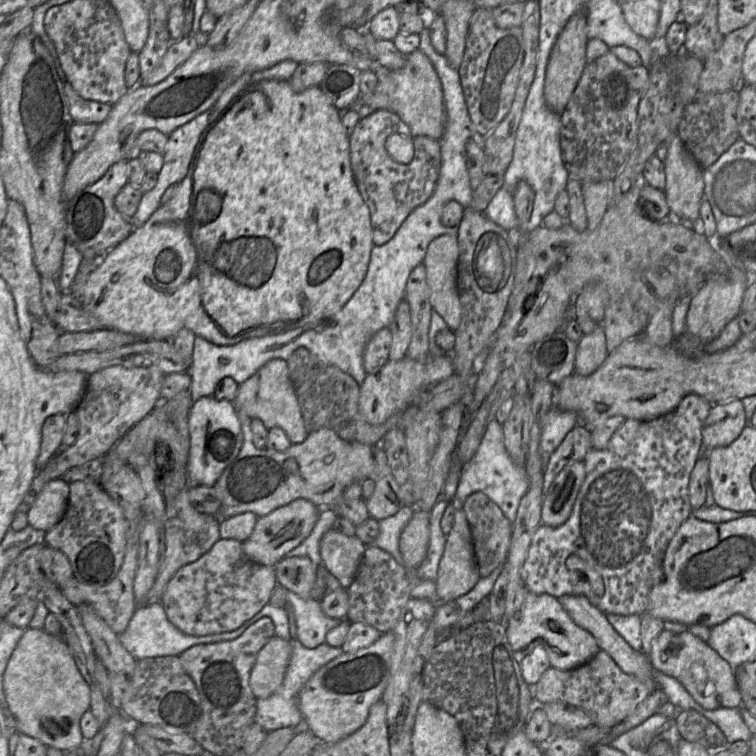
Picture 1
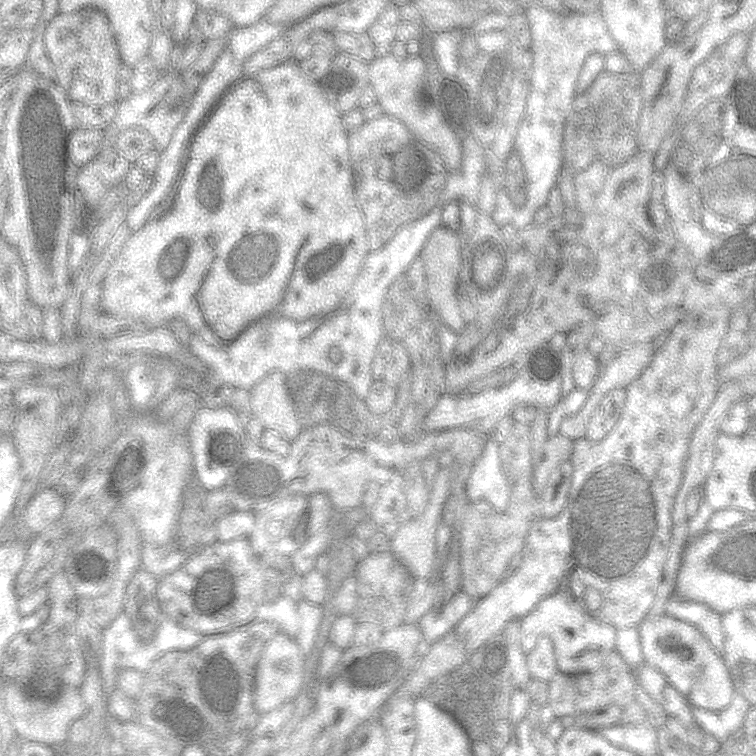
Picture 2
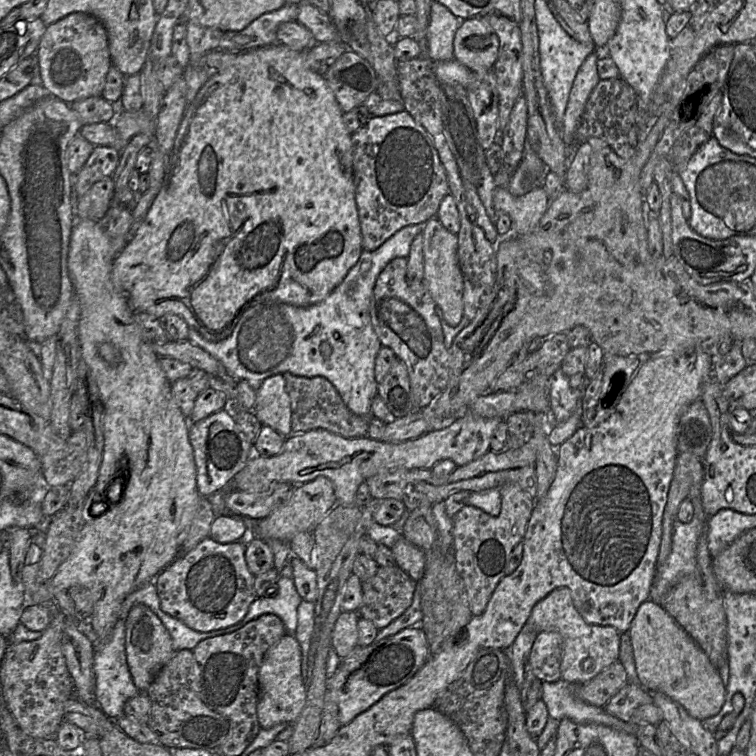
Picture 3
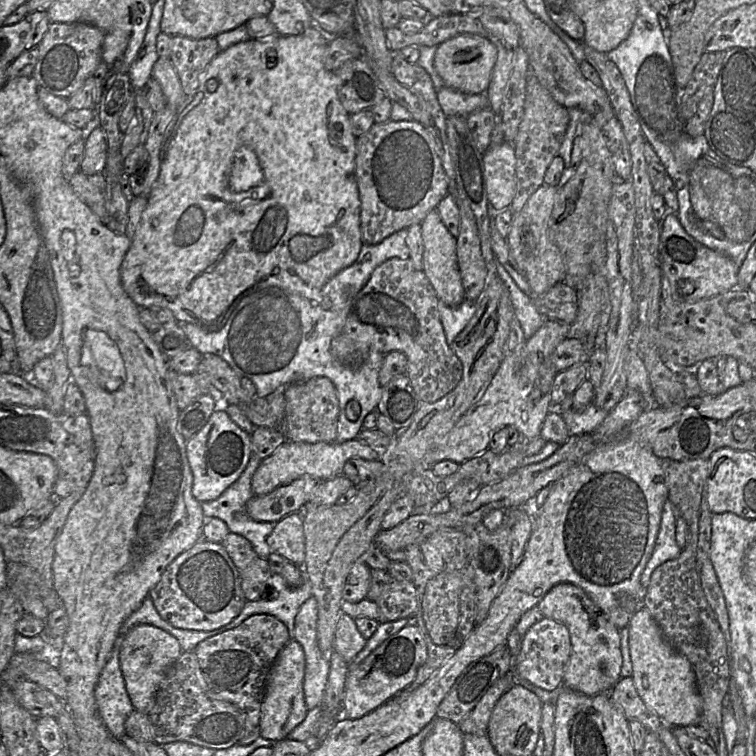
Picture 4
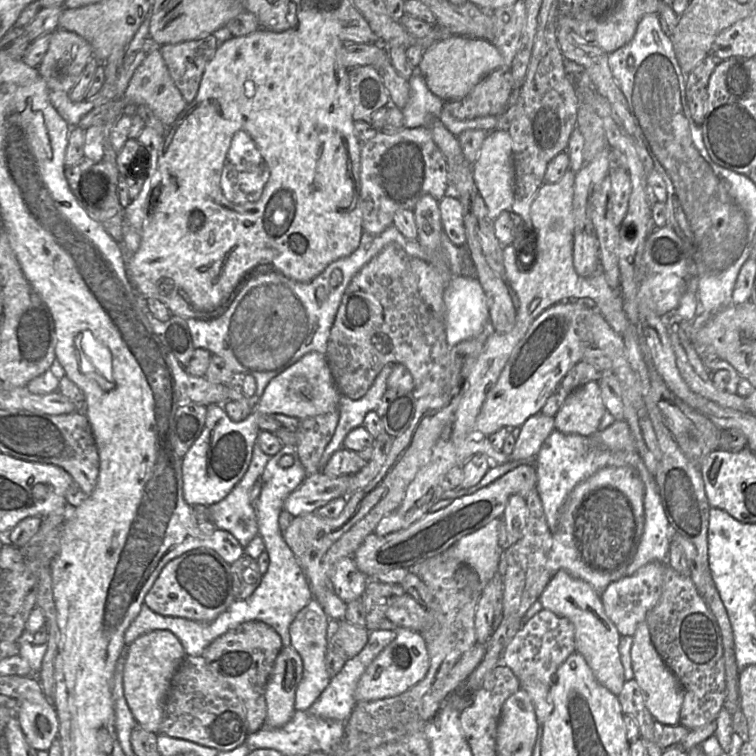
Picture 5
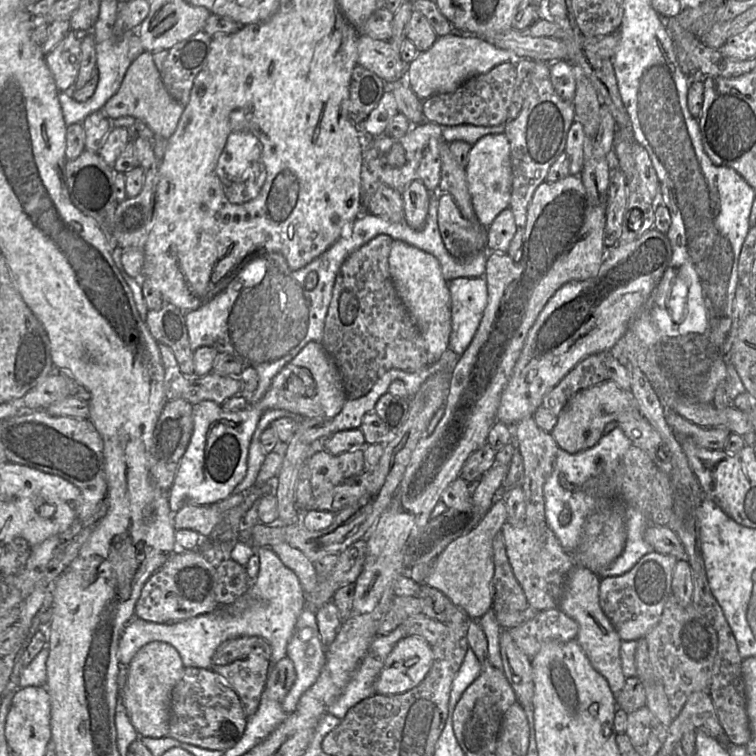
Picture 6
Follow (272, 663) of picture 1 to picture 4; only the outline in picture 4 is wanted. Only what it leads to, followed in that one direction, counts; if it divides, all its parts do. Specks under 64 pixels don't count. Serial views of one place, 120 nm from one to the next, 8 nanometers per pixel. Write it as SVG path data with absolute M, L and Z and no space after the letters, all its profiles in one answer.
M290 640L279 653L266 680L265 696L261 706L260 736L279 742L306 717L307 708L303 693L305 656L301 645Z

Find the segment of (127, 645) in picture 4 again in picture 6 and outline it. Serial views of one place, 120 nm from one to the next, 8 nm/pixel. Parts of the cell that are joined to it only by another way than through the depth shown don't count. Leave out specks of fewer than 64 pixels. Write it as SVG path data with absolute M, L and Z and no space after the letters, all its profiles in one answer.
M150 642L140 648L132 658L127 666L123 703L139 737L163 738L168 736L171 693L182 678L184 669L178 651L165 642Z

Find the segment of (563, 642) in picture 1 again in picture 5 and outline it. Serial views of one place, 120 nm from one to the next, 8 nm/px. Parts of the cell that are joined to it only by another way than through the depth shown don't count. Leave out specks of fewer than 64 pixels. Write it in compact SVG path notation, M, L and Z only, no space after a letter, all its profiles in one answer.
M559 570L553 574L538 602L543 609L566 618L573 624L575 652L583 656L596 680L618 696L625 682L619 655L620 634L606 615L600 596L593 587L568 571Z

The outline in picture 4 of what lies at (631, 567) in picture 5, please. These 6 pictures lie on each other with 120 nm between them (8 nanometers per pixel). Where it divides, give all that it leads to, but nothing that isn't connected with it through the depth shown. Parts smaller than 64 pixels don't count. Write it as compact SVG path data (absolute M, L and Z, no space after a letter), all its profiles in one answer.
M666 500L652 555L641 574L641 585L645 589L649 585L653 571L662 563L677 558L682 552L675 538L677 516L678 513L672 503Z

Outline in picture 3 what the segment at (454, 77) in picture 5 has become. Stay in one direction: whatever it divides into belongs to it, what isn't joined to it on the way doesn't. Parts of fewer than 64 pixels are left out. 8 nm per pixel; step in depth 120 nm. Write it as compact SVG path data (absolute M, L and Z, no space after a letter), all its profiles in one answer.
M482 17L462 21L453 40L453 56L473 73L493 70L499 38Z

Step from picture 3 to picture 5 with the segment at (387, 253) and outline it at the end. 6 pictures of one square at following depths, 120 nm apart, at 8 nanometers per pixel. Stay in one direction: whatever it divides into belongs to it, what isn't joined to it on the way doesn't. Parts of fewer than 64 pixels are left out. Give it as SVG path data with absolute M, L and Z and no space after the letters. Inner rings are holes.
M394 225L389 226L378 235L371 235L363 231L360 244L353 253L333 261L311 281L295 281L278 271L259 274L245 282L229 307L219 317L210 320L187 319L186 324L190 331L193 347L208 350L212 355L221 357L238 377L253 376L257 384L254 396L256 402L274 377L296 363L305 354L318 352L326 356L331 328L347 286L354 275L390 243L399 244L410 257L429 260L429 254L422 248L418 240L405 238ZM387 364L375 378L367 393L358 400L352 400L346 395L340 397L339 420L334 435L325 448L320 459L320 468L323 470L331 456L343 448L347 434L357 427L363 426L366 414L376 410L388 388L387 380L394 364Z

